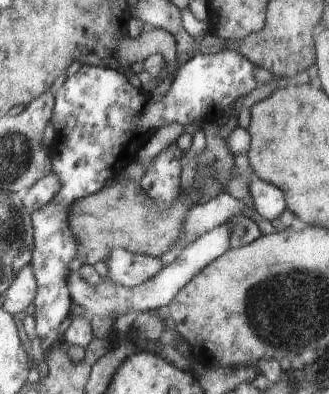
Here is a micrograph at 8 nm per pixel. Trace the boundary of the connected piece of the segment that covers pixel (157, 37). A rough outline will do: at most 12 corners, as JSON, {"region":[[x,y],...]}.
{"region":[[147,27],[137,39],[120,42],[116,59],[131,66],[154,54],[164,56],[177,76],[173,34]]}

